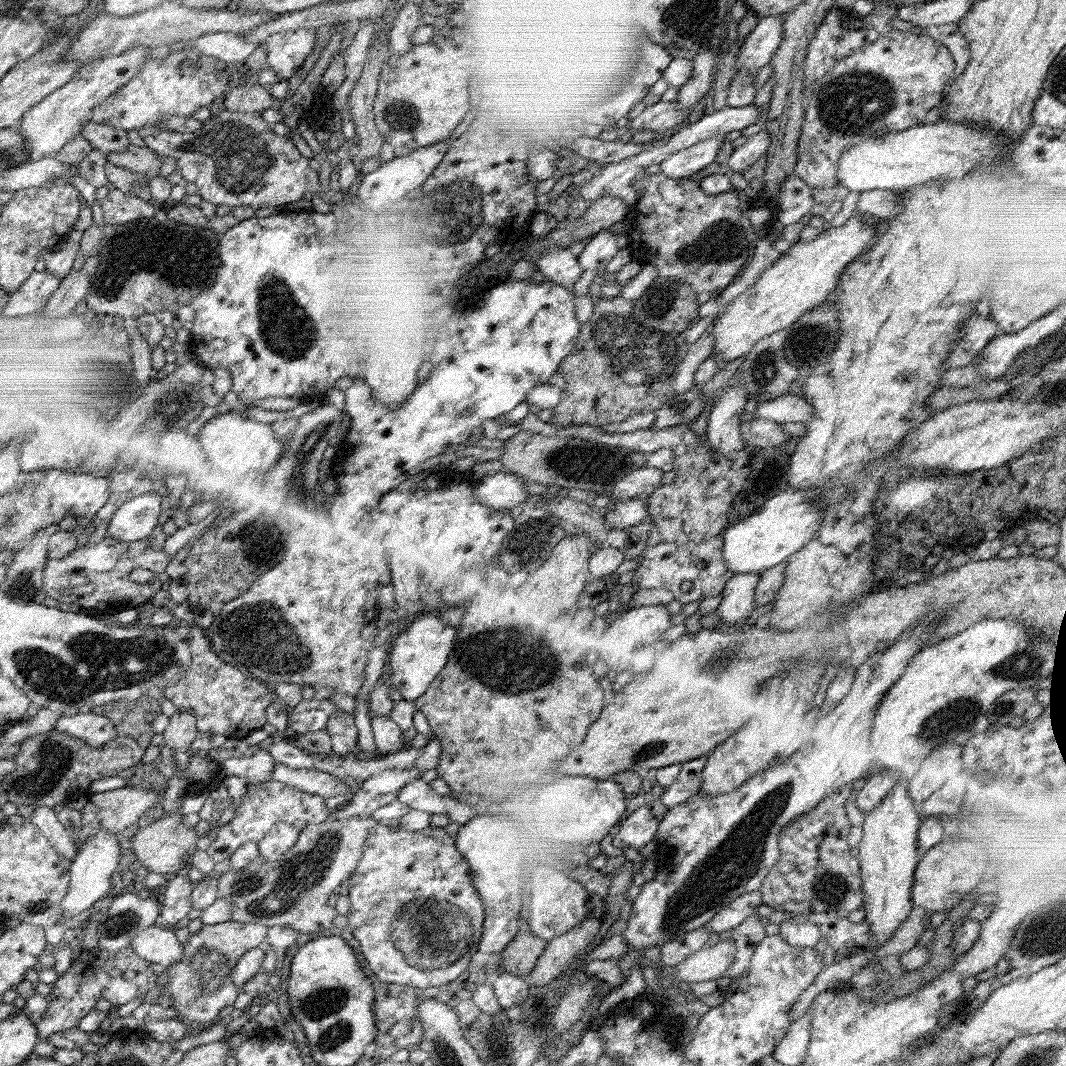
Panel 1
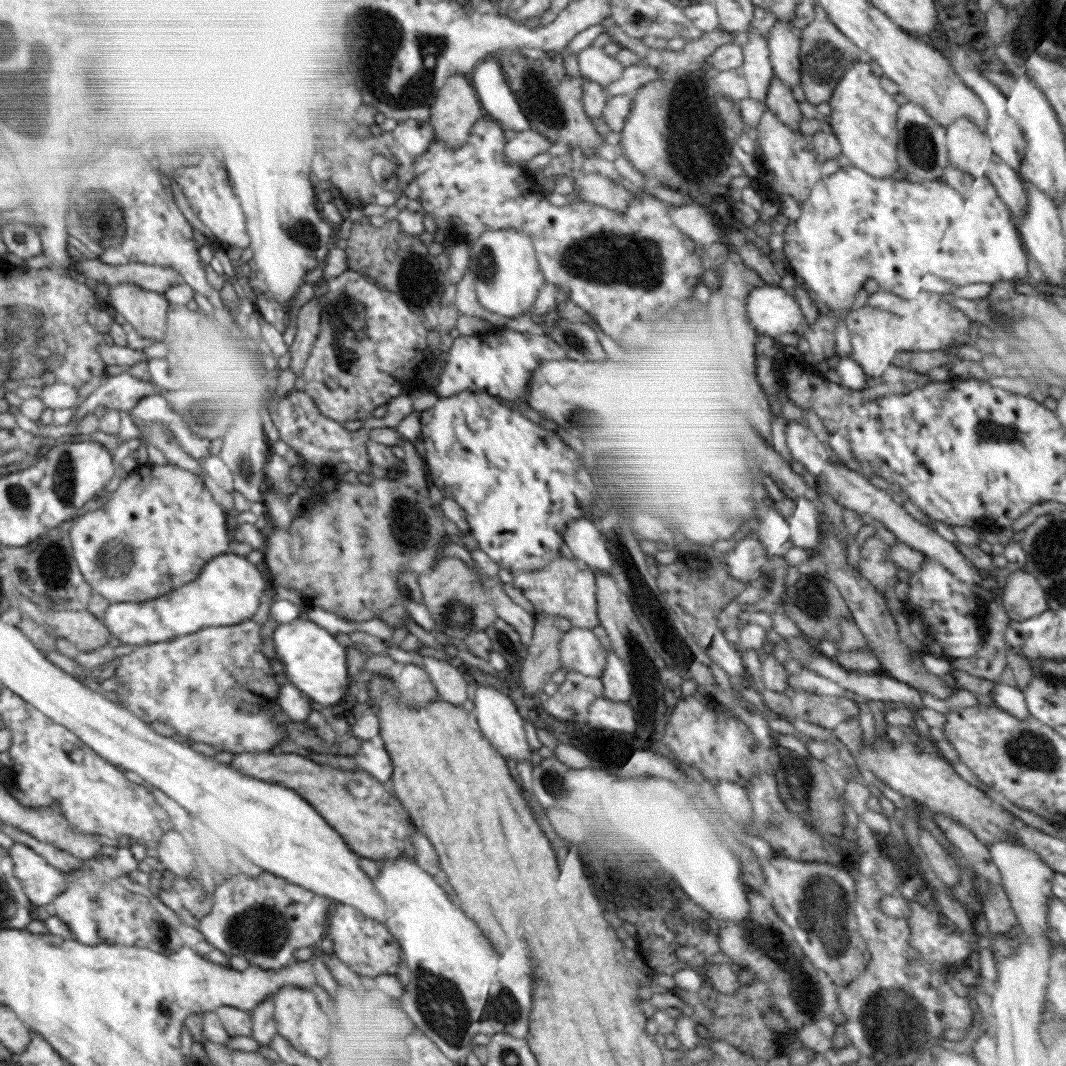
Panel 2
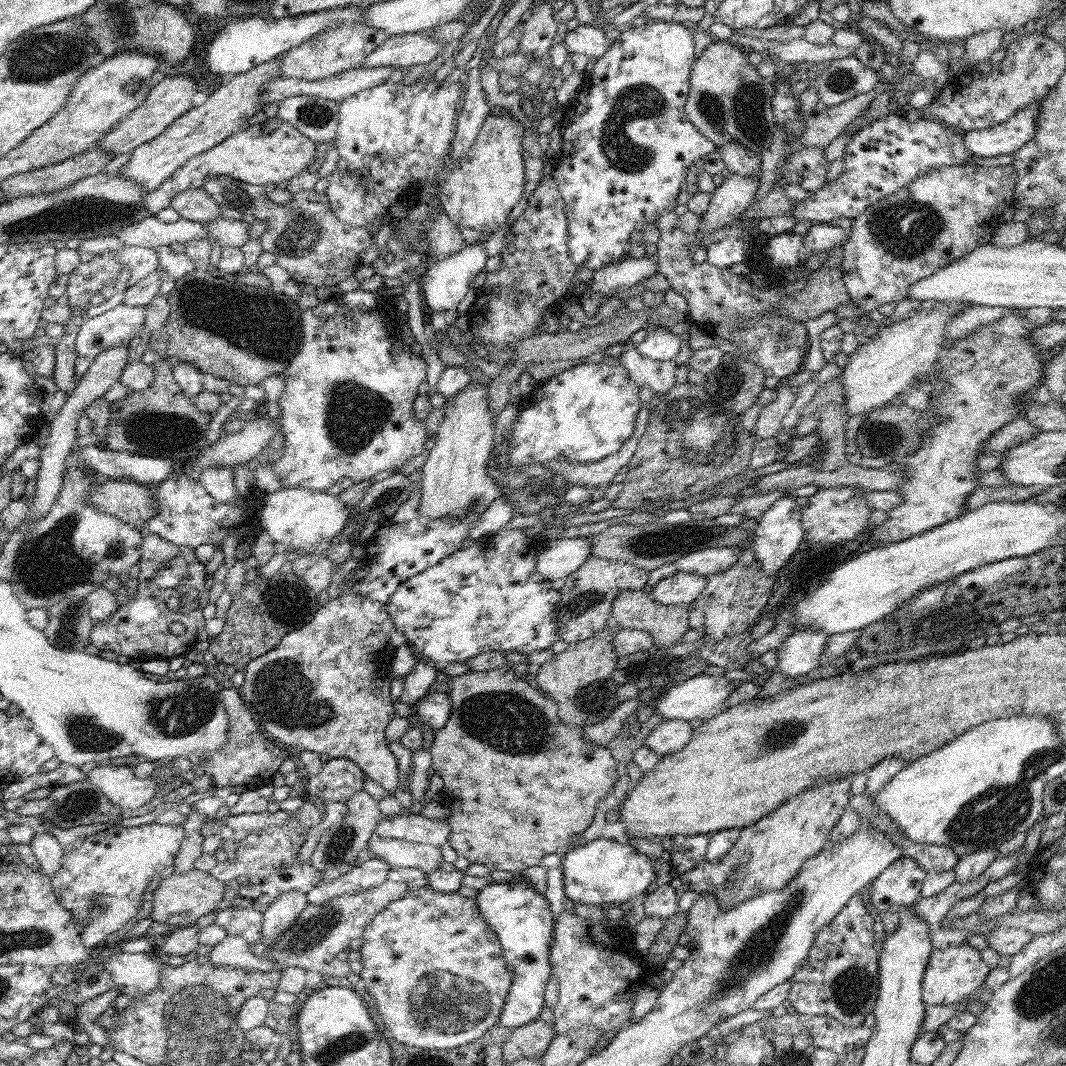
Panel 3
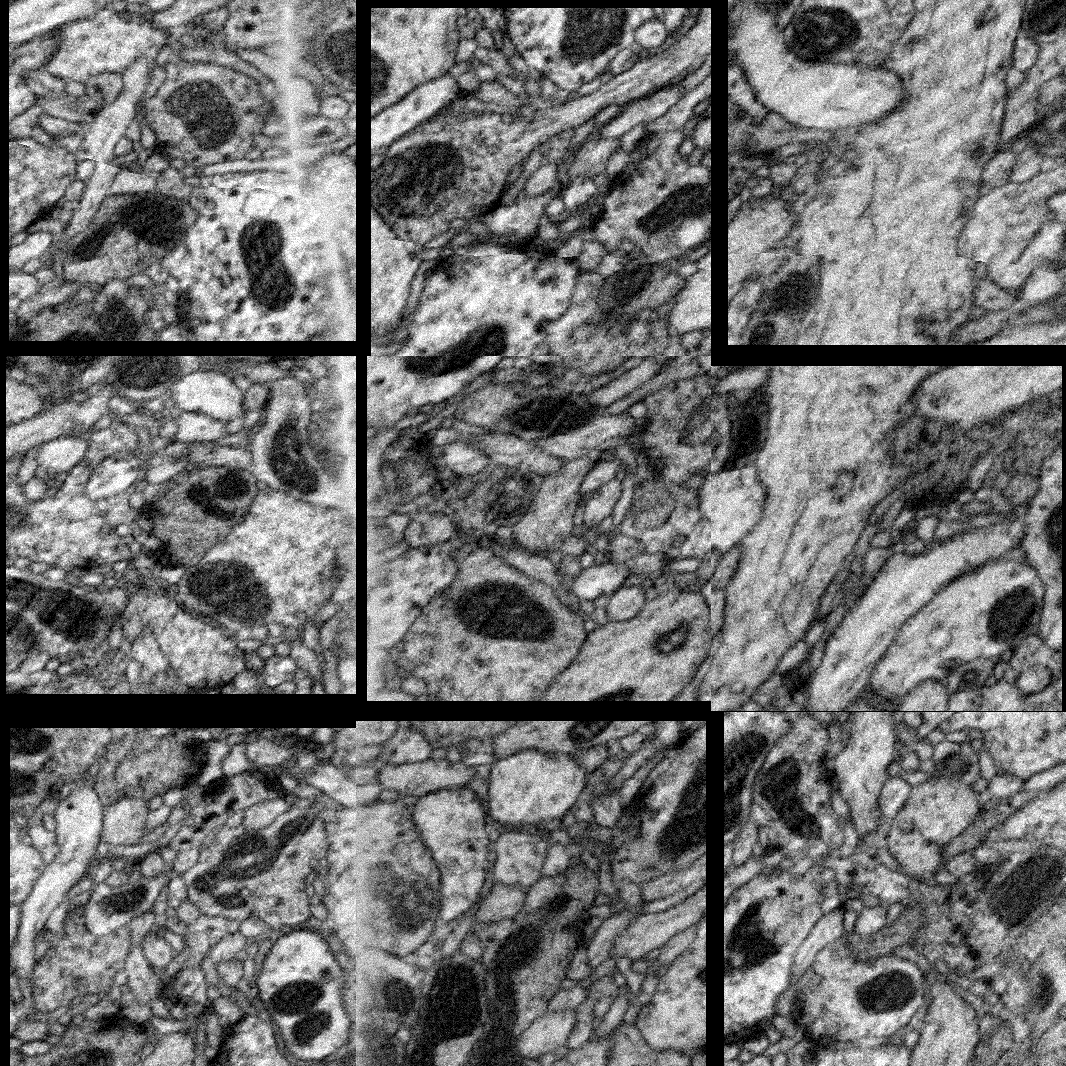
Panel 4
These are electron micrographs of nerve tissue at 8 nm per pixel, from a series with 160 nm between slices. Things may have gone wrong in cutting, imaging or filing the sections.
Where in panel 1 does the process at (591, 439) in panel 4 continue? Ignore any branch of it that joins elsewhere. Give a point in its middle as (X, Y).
(646, 480)

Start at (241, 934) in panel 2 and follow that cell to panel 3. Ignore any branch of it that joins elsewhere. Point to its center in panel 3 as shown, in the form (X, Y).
(842, 975)

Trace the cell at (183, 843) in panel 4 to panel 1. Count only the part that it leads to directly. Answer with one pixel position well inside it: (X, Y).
(265, 805)

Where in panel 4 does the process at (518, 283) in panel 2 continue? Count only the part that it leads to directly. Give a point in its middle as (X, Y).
(209, 393)

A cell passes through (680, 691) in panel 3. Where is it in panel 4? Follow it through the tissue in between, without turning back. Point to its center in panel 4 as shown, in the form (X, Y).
(601, 579)

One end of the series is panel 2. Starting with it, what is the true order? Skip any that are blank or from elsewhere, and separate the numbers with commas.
2, 3, 1, 4

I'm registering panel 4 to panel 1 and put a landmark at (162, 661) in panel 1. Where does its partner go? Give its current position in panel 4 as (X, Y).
(134, 618)

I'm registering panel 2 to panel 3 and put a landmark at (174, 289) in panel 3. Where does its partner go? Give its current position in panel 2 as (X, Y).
(697, 44)

